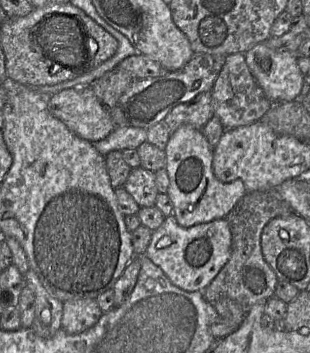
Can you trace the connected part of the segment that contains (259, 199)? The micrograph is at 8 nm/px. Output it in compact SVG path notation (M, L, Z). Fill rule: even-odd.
M275 190L248 192L236 203L226 216L231 232L230 257L209 285L201 290L208 303L214 304L222 298L229 298L238 303L246 314L254 304L265 304L274 296L279 280L263 257L261 234L265 225L273 218L293 213L290 205Z

